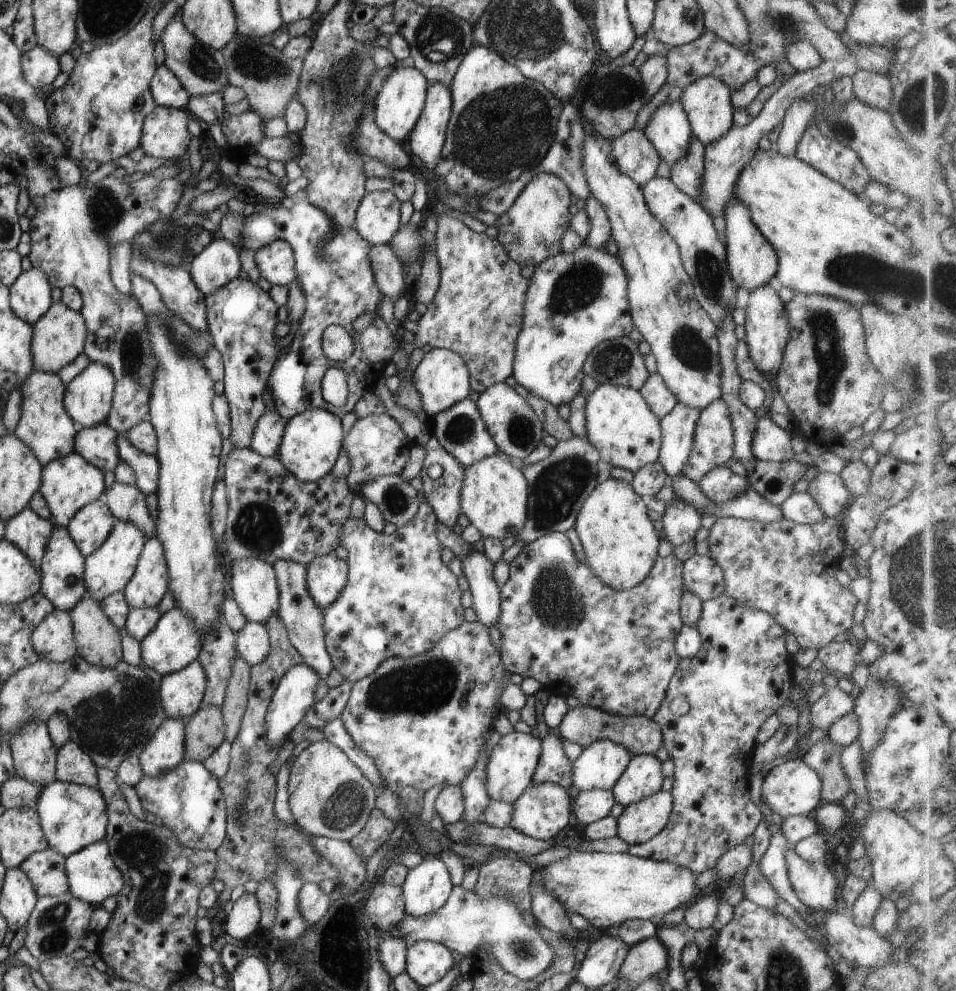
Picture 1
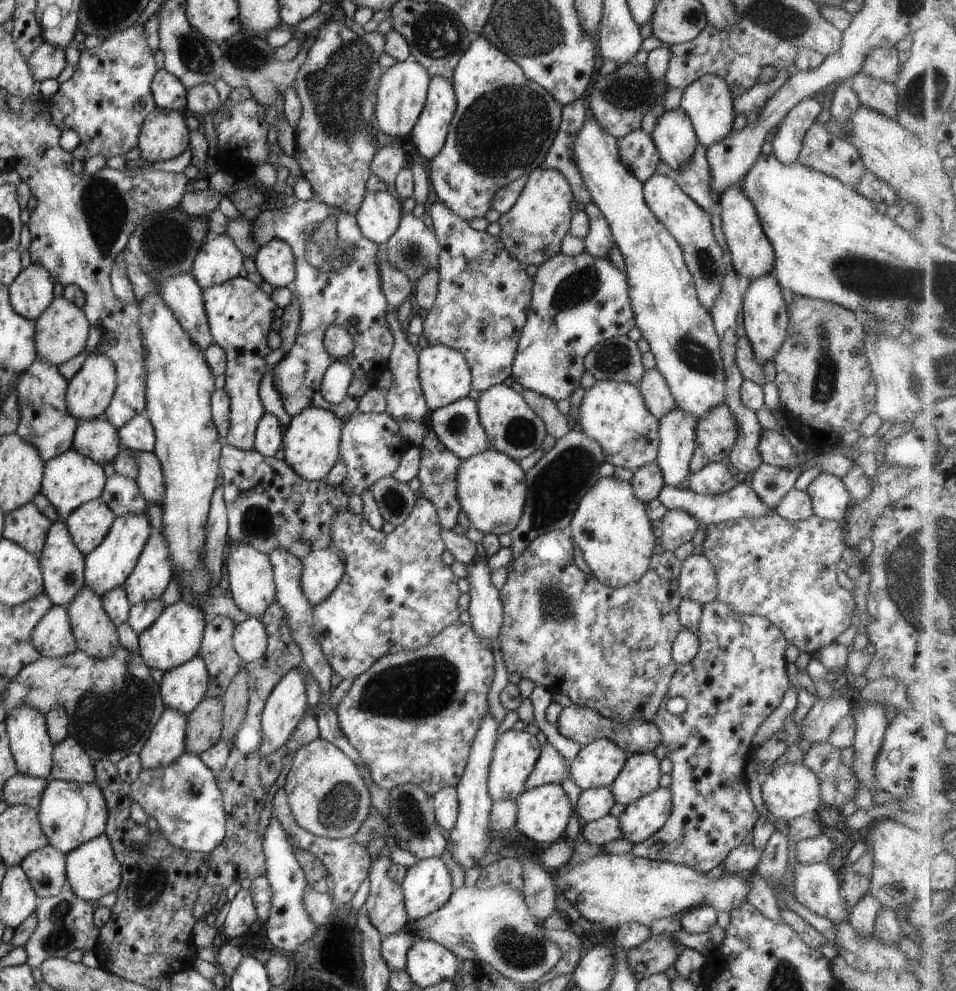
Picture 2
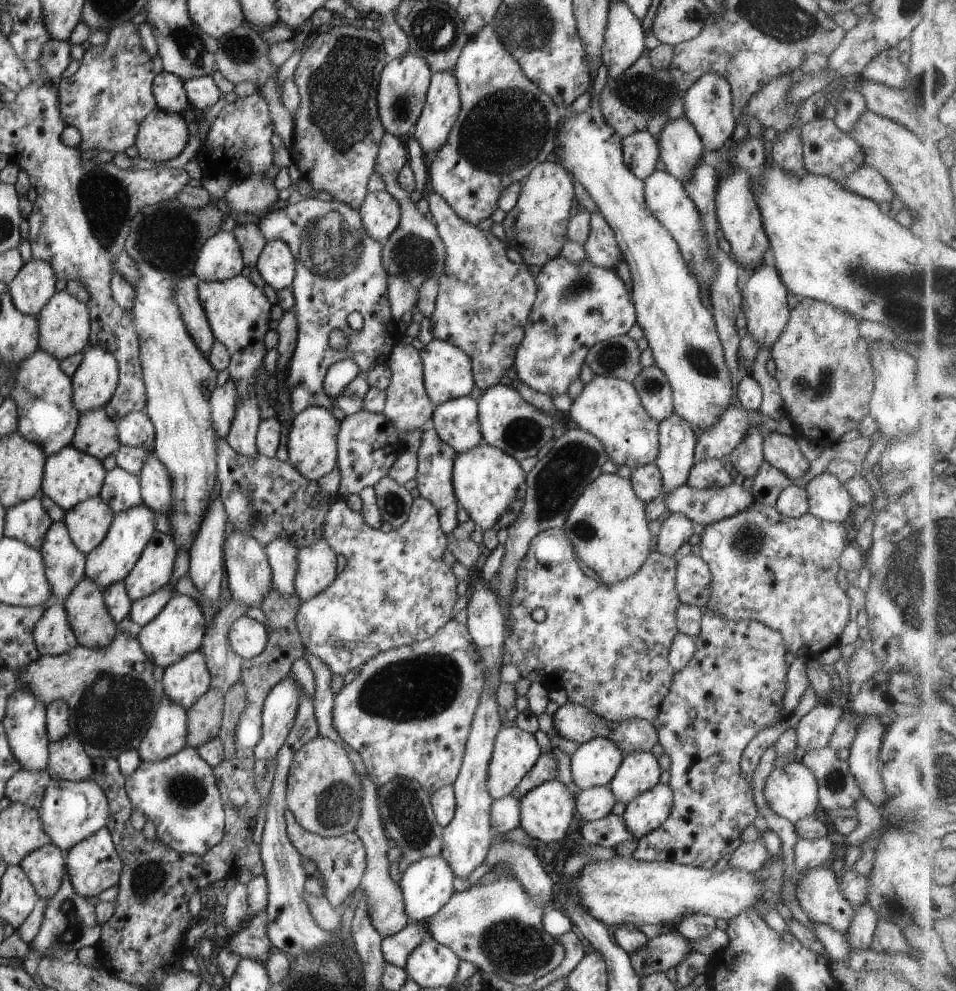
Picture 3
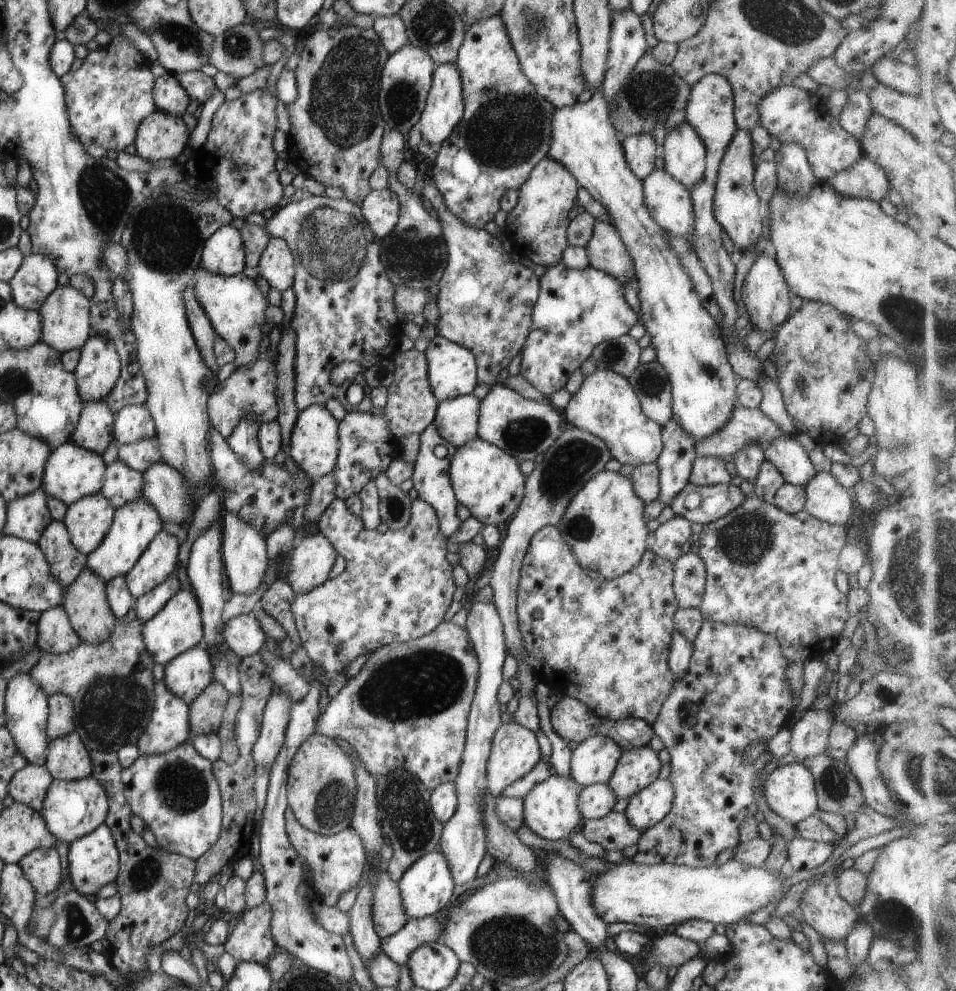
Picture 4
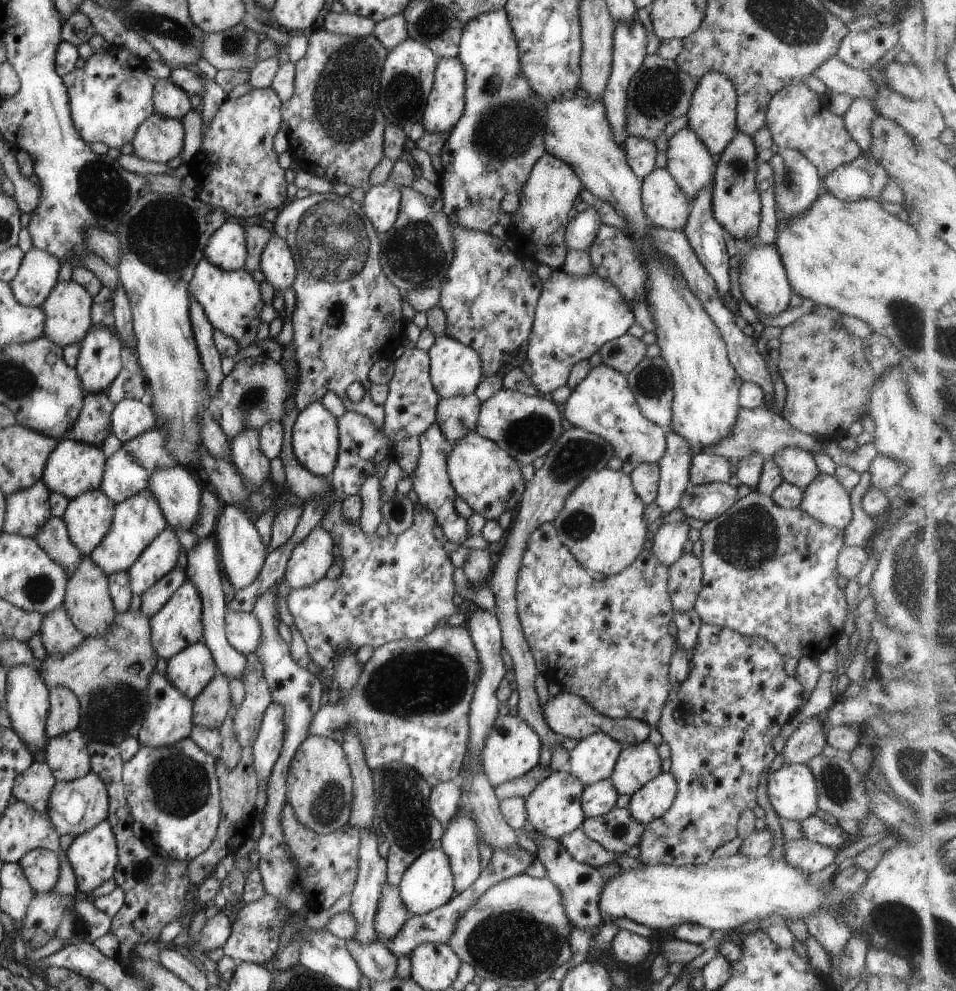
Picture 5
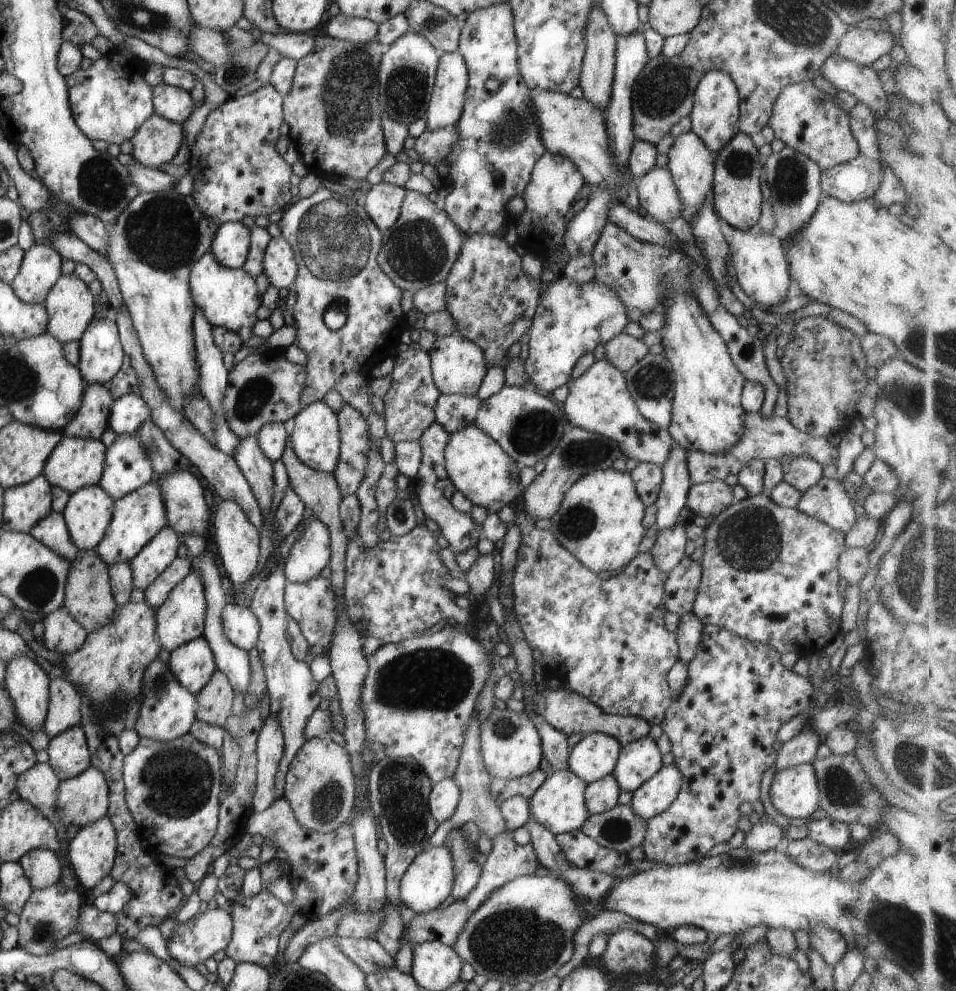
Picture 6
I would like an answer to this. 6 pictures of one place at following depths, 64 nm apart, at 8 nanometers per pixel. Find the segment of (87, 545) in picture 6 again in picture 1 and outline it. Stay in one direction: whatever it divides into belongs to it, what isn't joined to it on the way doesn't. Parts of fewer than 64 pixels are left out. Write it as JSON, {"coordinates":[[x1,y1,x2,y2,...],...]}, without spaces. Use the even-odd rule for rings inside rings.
{"coordinates":[[97,499,82,506,66,529,77,550,86,557,103,544,117,521,103,500]]}

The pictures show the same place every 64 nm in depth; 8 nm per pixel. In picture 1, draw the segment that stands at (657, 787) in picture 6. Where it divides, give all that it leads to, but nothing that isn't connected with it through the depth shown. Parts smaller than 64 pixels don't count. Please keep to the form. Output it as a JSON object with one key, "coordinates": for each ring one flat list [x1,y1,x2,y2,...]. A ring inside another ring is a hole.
{"coordinates":[[663,790,628,804,616,818,616,836,629,845,649,840,665,826,671,807,671,793]]}

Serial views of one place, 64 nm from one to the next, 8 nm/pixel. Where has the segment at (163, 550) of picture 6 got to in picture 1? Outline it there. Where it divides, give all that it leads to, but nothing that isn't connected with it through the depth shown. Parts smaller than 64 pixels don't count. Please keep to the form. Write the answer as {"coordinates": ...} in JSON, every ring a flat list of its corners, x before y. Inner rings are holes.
{"coordinates":[[155,536,141,547,134,573,122,593,129,609,157,607,167,588,168,570,161,543]]}

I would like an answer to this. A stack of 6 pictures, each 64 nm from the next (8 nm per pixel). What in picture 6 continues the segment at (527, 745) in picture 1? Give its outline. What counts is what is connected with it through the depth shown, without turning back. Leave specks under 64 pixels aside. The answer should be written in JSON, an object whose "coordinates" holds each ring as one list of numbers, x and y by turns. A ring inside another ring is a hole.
{"coordinates":[[497,705,480,724,480,753,485,770,491,777,512,779,529,774,538,767,542,756,541,741,525,711,510,712]]}

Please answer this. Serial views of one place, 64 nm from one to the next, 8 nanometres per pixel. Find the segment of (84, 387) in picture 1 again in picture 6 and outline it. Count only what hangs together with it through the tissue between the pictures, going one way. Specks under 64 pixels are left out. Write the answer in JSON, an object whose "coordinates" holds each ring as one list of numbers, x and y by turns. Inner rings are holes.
{"coordinates":[[112,316,92,318,78,340,76,367,86,384,105,384,121,370,124,355]]}

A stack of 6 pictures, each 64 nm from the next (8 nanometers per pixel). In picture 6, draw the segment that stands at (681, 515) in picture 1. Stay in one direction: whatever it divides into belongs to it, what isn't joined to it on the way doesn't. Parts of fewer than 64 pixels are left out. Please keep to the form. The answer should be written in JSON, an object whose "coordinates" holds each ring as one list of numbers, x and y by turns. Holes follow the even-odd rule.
{"coordinates":[[674,524,656,533,649,554,664,575,684,557,685,542,685,525]]}

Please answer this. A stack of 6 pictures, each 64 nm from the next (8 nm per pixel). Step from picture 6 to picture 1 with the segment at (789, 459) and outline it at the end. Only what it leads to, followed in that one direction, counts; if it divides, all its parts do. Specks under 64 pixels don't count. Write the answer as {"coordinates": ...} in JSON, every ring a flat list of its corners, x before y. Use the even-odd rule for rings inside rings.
{"coordinates":[[763,407,755,410,756,421,752,432,751,454,759,461,786,461,793,457,790,430,777,426,769,419,769,412,763,413]]}

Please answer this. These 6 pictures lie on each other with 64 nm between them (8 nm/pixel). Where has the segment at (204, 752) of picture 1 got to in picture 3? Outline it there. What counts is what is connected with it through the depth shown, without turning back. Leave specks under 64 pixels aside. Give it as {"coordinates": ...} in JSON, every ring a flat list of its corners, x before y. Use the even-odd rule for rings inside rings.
{"coordinates":[[207,689,187,710,185,744,196,749,218,736,224,695]]}

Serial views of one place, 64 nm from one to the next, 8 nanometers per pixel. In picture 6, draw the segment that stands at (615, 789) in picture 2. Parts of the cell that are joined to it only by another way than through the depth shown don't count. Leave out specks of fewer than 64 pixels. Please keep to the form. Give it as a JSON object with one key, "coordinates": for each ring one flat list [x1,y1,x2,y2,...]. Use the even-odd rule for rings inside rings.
{"coordinates":[[648,736,620,748,615,768,610,772,623,792,633,792,663,765,655,741]]}

